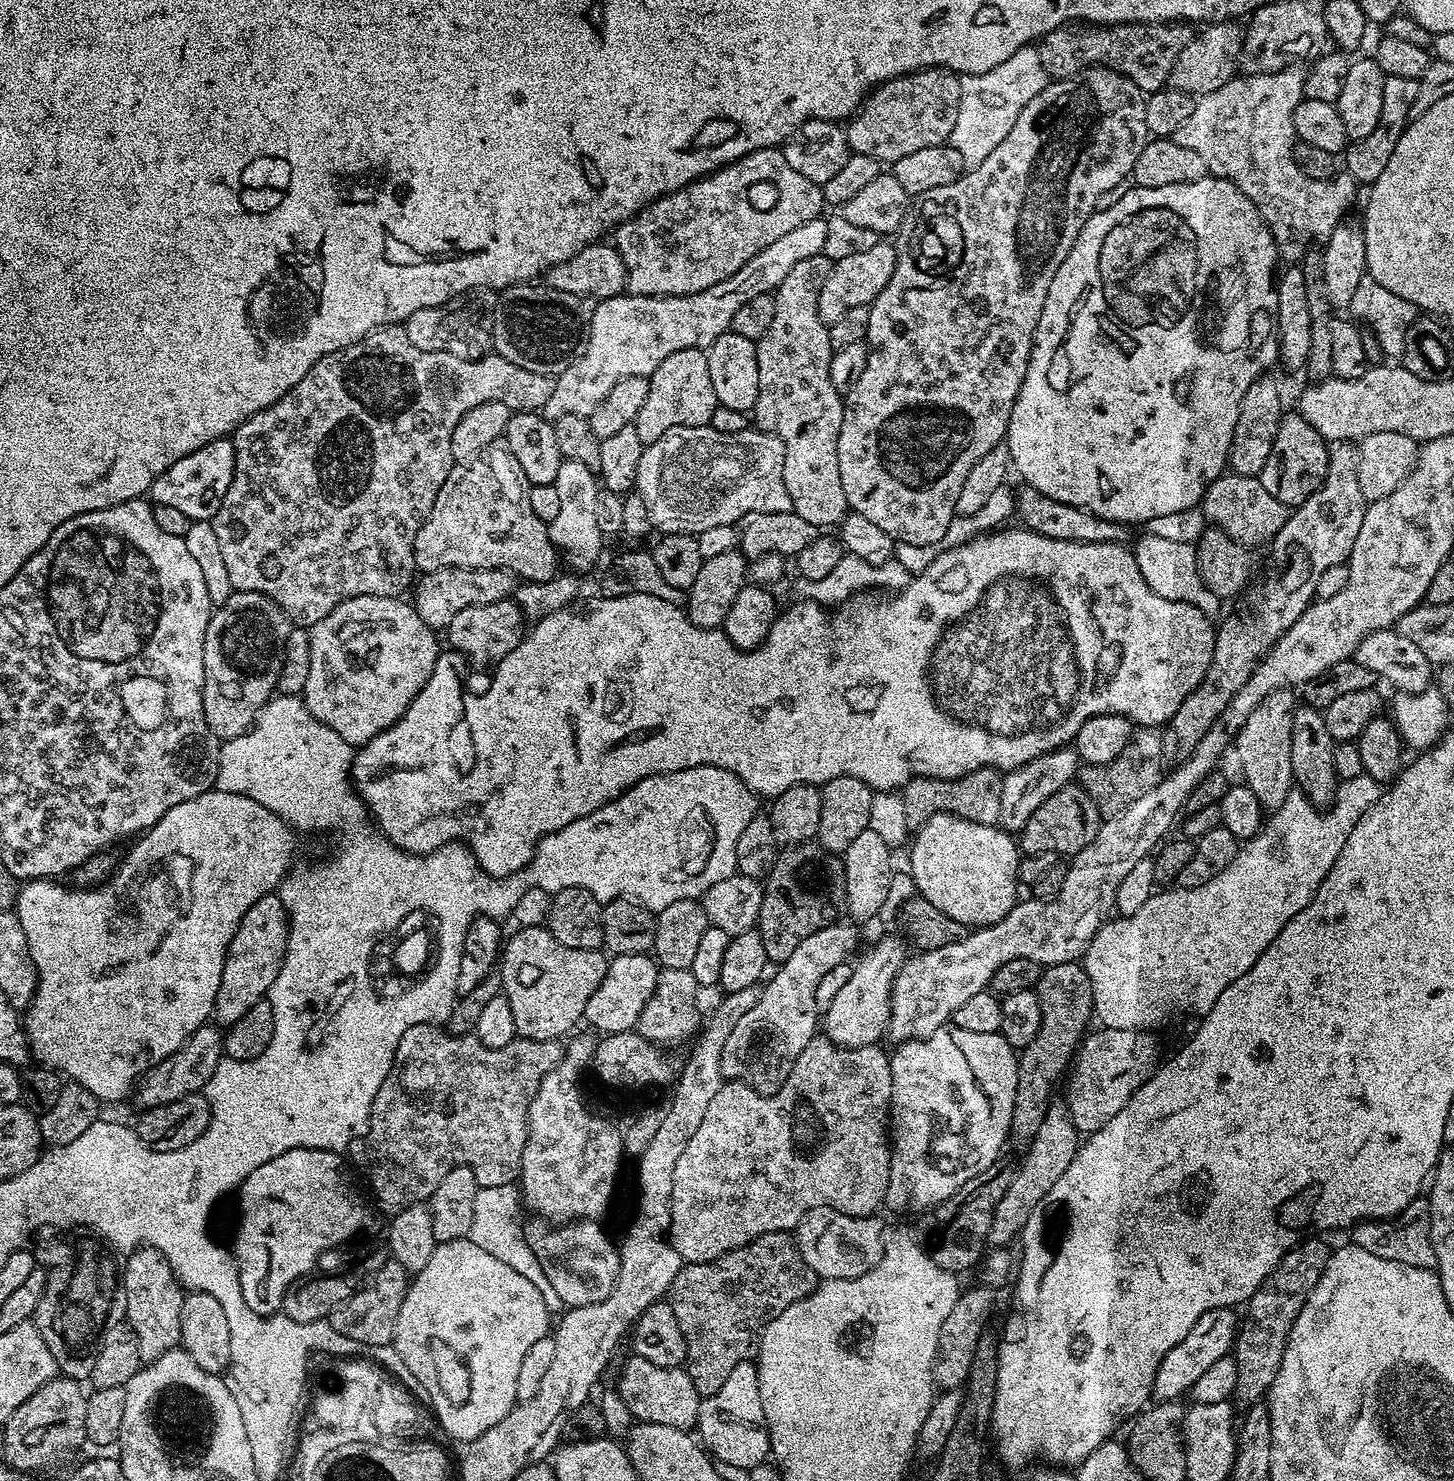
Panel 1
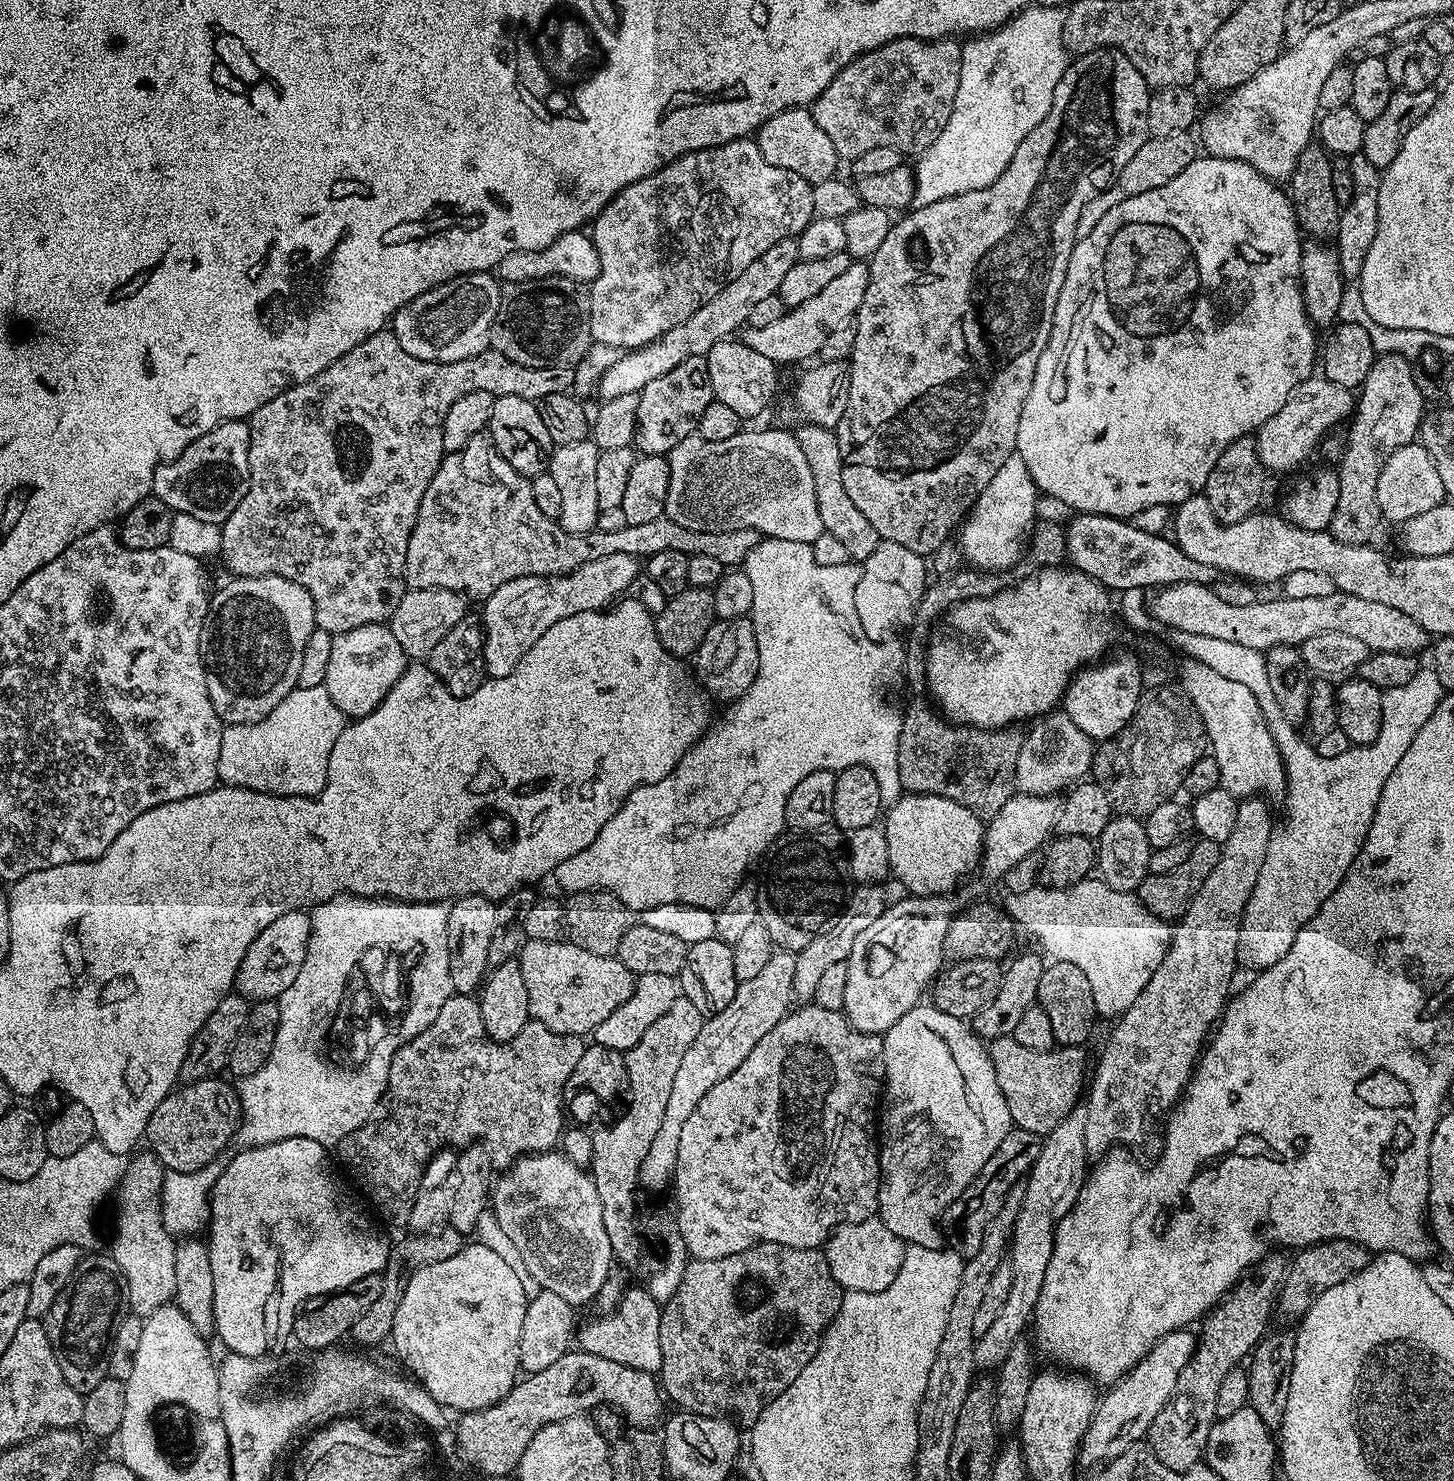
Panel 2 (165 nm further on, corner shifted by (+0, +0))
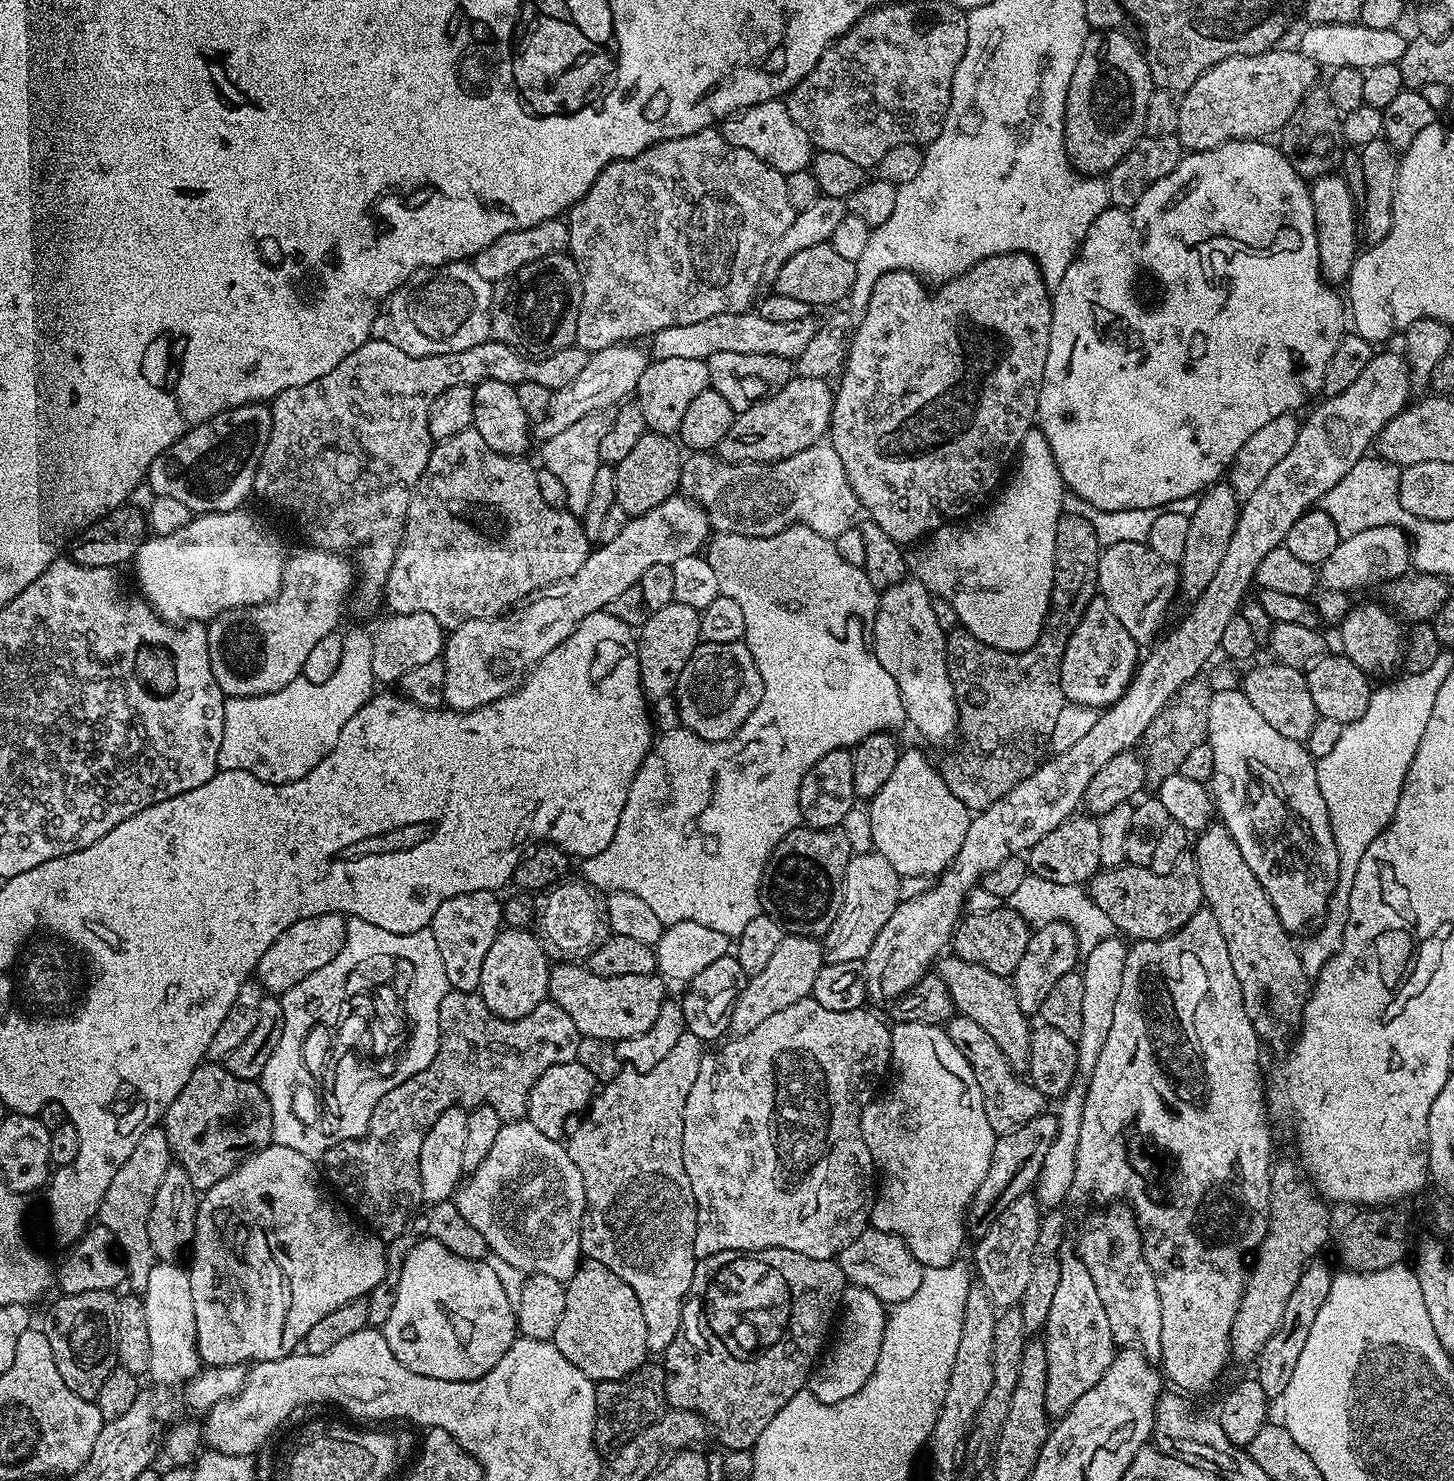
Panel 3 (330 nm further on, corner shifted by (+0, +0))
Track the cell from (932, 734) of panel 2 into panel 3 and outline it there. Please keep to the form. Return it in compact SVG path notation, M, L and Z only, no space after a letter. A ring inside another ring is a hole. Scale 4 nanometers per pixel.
M1063 513L1058 518L1058 526L1056 527L1056 553L1054 554L1054 582L1052 583L1052 602L1048 619L1044 621L1044 631L1040 633L1038 642L1034 642L1034 646L1030 646L1024 652L1003 652L997 648L991 648L989 644L983 644L978 638L971 636L969 632L963 630L949 631L946 636L946 662L948 663L948 676L952 680L954 686L954 694L956 695L956 706L960 715L960 723L958 725L959 739L964 739L960 744L957 752L952 752L945 758L941 764L938 764L938 771L942 779L946 782L946 786L950 786L950 790L954 794L954 798L958 798L973 813L983 812L984 809L990 807L994 802L998 802L998 798L1002 798L1006 794L1010 794L1010 790L1014 790L1014 786L1018 786L1018 782L1022 782L1022 778L1030 778L1030 774L1034 774L1034 770L1040 767L1045 759L1046 753L1050 748L1050 734L1054 734L1054 722L1058 718L1058 713L1062 710L1065 698L1062 694L1062 686L1060 685L1060 671L1062 670L1062 654L1066 650L1066 642L1070 638L1070 634L1078 626L1078 622L1082 618L1082 614L1086 614L1086 606L1090 606L1090 602L1098 595L1096 587L1096 579L1098 578L1098 562L1100 561L1100 553L1102 547L1098 542L1098 537L1094 532L1094 526L1078 515Z

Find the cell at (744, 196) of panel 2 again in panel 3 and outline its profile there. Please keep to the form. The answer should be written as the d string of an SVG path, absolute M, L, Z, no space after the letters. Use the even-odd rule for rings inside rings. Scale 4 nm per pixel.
M715 127L704 128L698 134L690 134L686 138L658 142L629 160L610 161L602 174L594 178L594 186L590 186L584 197L566 213L568 252L578 266L582 282L582 302L578 310L575 347L584 348L591 354L609 348L611 344L639 341L636 340L639 336L651 337L653 332L666 330L670 326L690 326L690 322L702 322L705 318L714 318L714 314L749 311L757 299L756 287L764 280L766 262L778 238L782 238L782 234L786 234L786 229L790 227L790 222L794 222L796 213L786 195L784 173L762 162L762 158L750 154L750 150L730 146L730 142L726 142L724 135Z

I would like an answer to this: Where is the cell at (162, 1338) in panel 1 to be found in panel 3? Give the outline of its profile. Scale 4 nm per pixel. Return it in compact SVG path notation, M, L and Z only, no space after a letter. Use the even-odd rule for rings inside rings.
M157 1126L146 1130L142 1138L138 1138L138 1146L134 1146L134 1154L122 1162L118 1174L110 1181L109 1188L100 1203L99 1223L104 1224L114 1234L117 1249L122 1253L125 1268L128 1270L127 1287L133 1293L143 1293L146 1282L150 1282L150 1270L158 1263L154 1250L150 1246L150 1234L146 1230L146 1222L150 1218L150 1206L154 1202L154 1194L158 1194L158 1182L162 1182L162 1174L166 1174L168 1165L173 1163L168 1150L168 1139L163 1127Z

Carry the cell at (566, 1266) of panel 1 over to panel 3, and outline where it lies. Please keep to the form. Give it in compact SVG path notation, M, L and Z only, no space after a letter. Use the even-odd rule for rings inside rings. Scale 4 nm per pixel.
M526 1118L501 1123L500 1129L498 1130L498 1138L494 1138L494 1147L490 1150L490 1154L486 1154L486 1158L482 1158L482 1162L478 1167L471 1169L470 1175L456 1189L454 1203L456 1209L462 1214L462 1218L466 1218L466 1222L470 1222L470 1226L474 1226L474 1230L478 1230L478 1234L482 1234L482 1238L486 1238L489 1253L498 1258L502 1258L506 1262L510 1262L510 1266L514 1266L519 1272L525 1274L537 1272L538 1274L546 1274L549 1278L558 1278L567 1282L579 1270L582 1259L580 1230L585 1227L586 1213L588 1211L586 1190L582 1182L582 1170L578 1170L578 1166L574 1166L567 1147L560 1140L546 1138L546 1134L541 1134Z

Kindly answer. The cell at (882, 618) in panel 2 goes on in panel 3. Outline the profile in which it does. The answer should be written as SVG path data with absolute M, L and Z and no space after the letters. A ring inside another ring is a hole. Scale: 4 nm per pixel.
M905 578L894 586L883 589L878 596L876 621L872 627L872 650L875 652L882 670L894 678L898 686L898 694L902 698L902 706L907 723L913 724L922 735L934 743L940 744L943 740L955 737L958 732L960 715L956 706L956 695L952 680L948 676L946 662L946 631L938 624L931 602L932 593L922 586L922 582L915 578Z

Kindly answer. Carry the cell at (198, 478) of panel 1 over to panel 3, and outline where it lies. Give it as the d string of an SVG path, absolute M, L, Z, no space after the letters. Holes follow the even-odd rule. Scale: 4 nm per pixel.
M264 402L234 406L214 414L214 418L194 426L194 430L178 438L178 442L174 442L165 452L158 454L158 458L154 458L154 462L148 467L146 483L150 485L155 496L183 502L193 514L229 512L241 507L245 503L243 500L253 495L252 483L266 450L266 442L270 438L271 425L272 409Z

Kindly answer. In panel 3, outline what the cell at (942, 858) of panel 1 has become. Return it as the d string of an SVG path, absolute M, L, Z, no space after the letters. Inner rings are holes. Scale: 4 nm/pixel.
M904 748L901 751L894 770L890 773L886 786L878 790L878 794L872 797L867 805L870 818L870 831L873 834L872 847L901 878L908 876L932 876L939 877L940 873L948 869L958 850L962 850L962 842L966 838L966 830L970 830L972 816L970 810L946 786L939 771L916 748Z

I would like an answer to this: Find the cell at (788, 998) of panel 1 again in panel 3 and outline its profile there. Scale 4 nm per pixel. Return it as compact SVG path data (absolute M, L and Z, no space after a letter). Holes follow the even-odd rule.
M875 850L853 855L846 866L844 875L844 896L840 899L840 909L830 926L830 930L822 938L824 963L863 962L866 954L870 954L870 946L874 946L874 938L878 938L878 930L886 926L890 914L894 914L897 904L902 899L900 893L902 878Z

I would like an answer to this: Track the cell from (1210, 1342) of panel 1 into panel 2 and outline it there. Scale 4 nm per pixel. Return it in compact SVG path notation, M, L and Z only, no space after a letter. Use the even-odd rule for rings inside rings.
M1177 1330L1163 1336L1126 1375L1107 1389L1108 1392L1099 1397L1096 1413L1092 1416L1090 1426L1084 1439L1080 1442L1079 1463L1103 1465L1112 1459L1113 1450L1123 1450L1137 1442L1143 1441L1148 1428L1158 1418L1158 1410L1166 1406L1166 1402L1176 1391L1178 1374L1182 1374L1182 1366L1190 1362L1196 1349L1197 1333L1192 1330Z

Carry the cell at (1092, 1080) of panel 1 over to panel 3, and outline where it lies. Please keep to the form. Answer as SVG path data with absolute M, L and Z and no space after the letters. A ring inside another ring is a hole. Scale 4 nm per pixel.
M953 1015L946 1025L950 1042L962 1050L962 1058L970 1062L970 1070L974 1070L974 1078L978 1078L978 1087L982 1090L982 1106L986 1110L986 1119L998 1134L1014 1130L1017 1124L1030 1122L1030 1118L1041 1115L1045 1111L1046 1097L1037 1090L1036 1085L1021 1078L1008 1064L1008 1059L998 1050L994 1038L974 1022L974 1018Z

